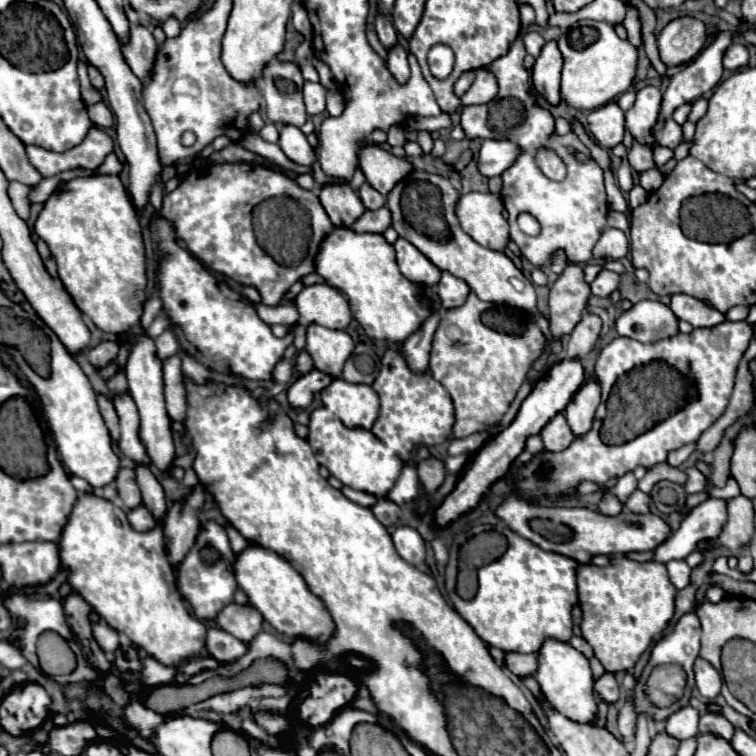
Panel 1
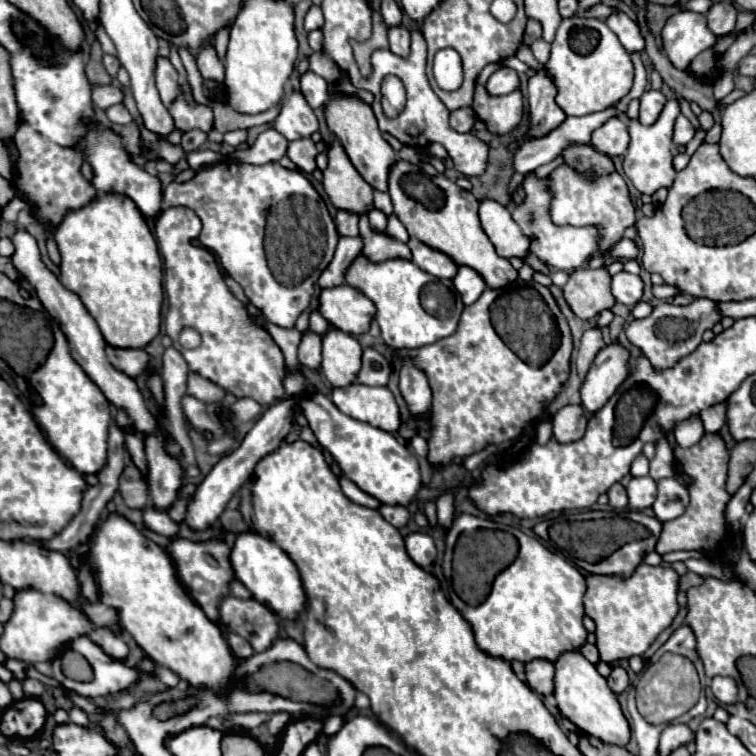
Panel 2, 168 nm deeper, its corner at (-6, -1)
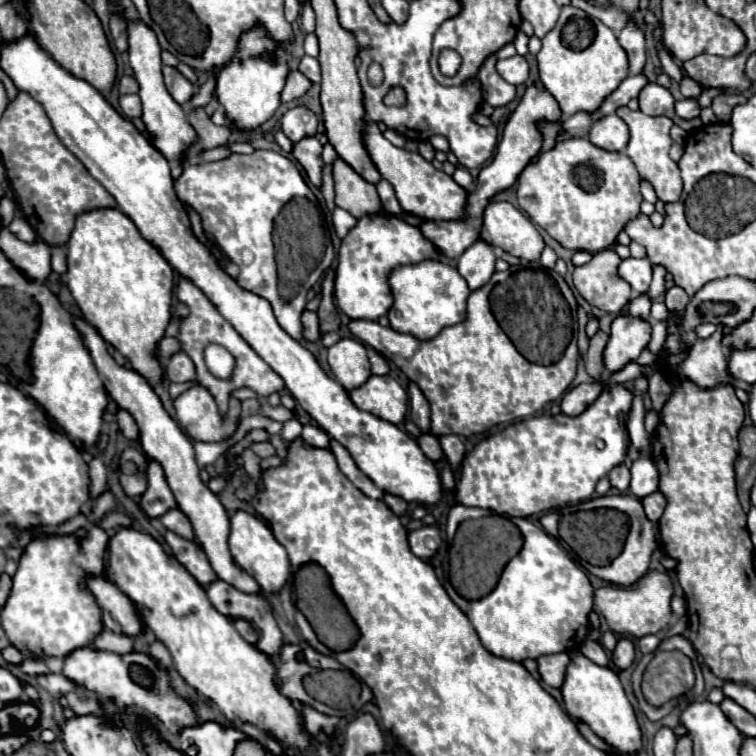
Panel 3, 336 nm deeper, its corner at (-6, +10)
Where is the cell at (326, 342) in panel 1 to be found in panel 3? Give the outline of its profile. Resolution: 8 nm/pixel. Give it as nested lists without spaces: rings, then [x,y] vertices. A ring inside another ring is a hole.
[[[340,339],[328,349],[328,365],[344,389],[352,391],[372,375],[364,343],[356,339]]]

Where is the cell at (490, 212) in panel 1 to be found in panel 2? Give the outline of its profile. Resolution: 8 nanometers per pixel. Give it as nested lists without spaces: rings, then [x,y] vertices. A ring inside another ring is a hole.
[[[482,200],[480,202],[480,224],[482,230],[486,232],[486,236],[490,238],[490,242],[494,244],[496,252],[502,258],[524,258],[530,250],[528,250],[528,238],[520,232],[518,224],[512,220],[510,210],[502,204],[498,204],[496,200]]]

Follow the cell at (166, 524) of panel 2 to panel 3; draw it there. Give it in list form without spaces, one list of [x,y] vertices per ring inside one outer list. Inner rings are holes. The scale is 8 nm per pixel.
[[[170,509],[168,513],[164,513],[164,515],[160,517],[160,521],[162,521],[162,525],[164,525],[166,529],[174,531],[176,535],[180,535],[180,537],[184,537],[184,539],[188,539],[188,541],[194,541],[194,539],[196,539],[188,517],[186,517],[180,509]]]

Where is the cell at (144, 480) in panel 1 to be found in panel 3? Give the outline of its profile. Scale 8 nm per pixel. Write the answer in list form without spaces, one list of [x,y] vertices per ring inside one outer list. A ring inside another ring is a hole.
[[[118,409],[116,419],[118,419],[118,427],[120,427],[120,431],[122,431],[128,439],[138,439],[138,427],[136,427],[136,421],[132,419],[132,415],[130,415],[128,411]]]

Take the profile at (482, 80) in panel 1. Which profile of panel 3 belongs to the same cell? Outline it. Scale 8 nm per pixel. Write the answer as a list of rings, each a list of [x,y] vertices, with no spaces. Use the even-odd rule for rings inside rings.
[[[514,55],[514,57],[508,57],[508,59],[500,59],[498,65],[496,65],[496,69],[512,85],[526,83],[528,81],[528,75],[530,75],[528,61],[522,55]]]

